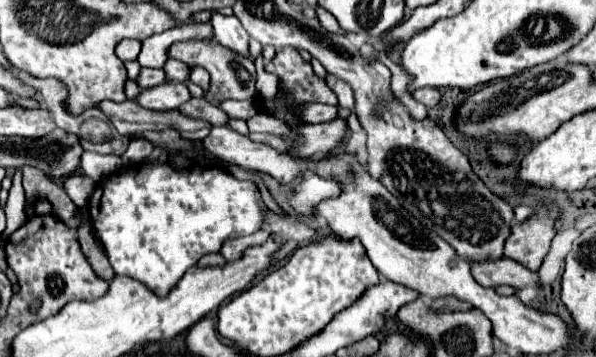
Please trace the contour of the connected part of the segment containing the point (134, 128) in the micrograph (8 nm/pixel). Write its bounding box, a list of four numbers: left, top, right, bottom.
[98,99,212,135]

